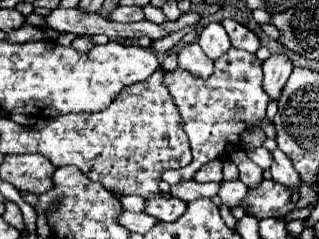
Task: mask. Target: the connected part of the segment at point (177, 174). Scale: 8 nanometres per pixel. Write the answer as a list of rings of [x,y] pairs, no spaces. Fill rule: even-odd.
[[[232,46],[214,62],[214,74],[206,80],[196,78],[188,74],[188,70],[180,68],[164,70],[164,86],[172,94],[174,104],[182,114],[184,132],[188,134],[194,156],[188,166],[166,170],[162,174],[162,180],[172,186],[192,180],[196,170],[200,170],[200,166],[204,166],[206,162],[224,160],[230,156],[230,152],[242,148],[242,134],[246,130],[272,124],[272,120],[268,120],[266,116],[270,98],[262,88],[262,60],[258,60],[256,54],[248,54],[248,50],[236,50]]]

